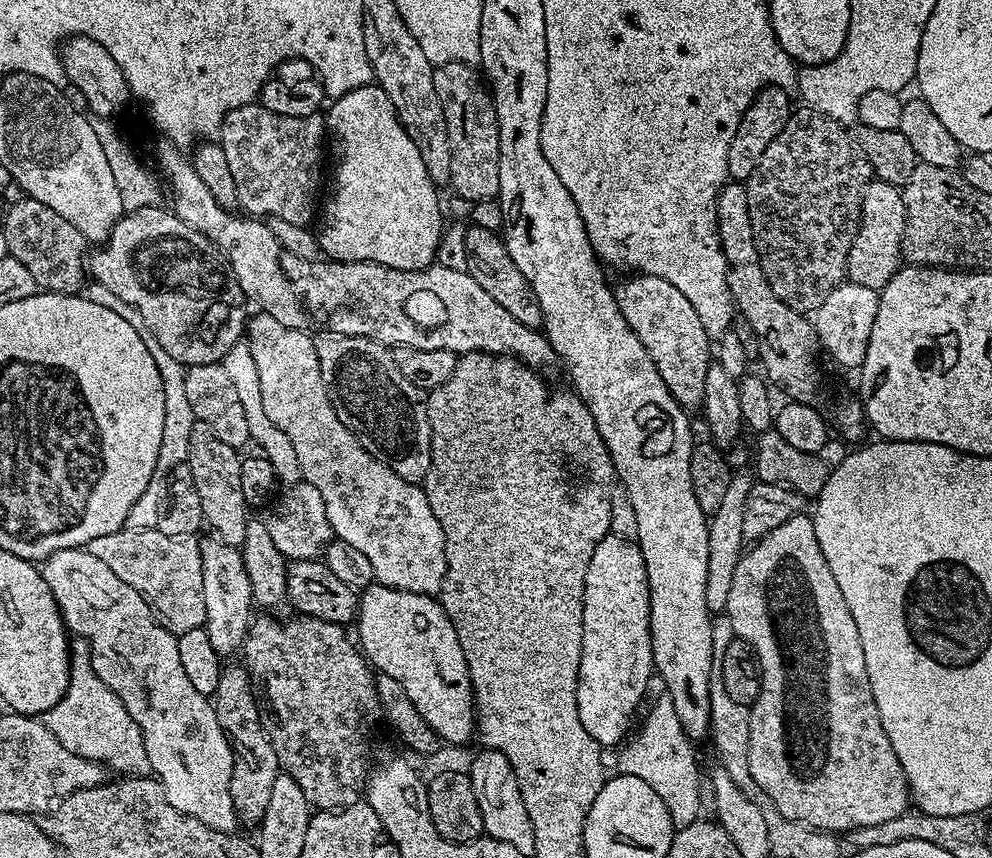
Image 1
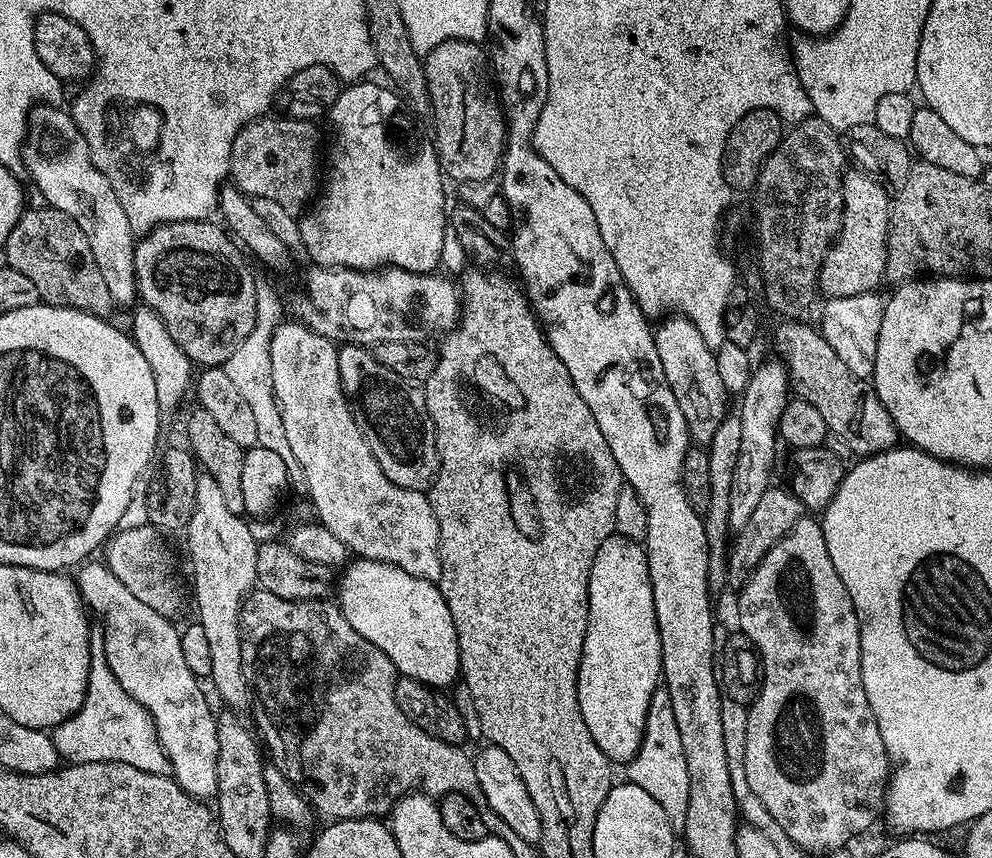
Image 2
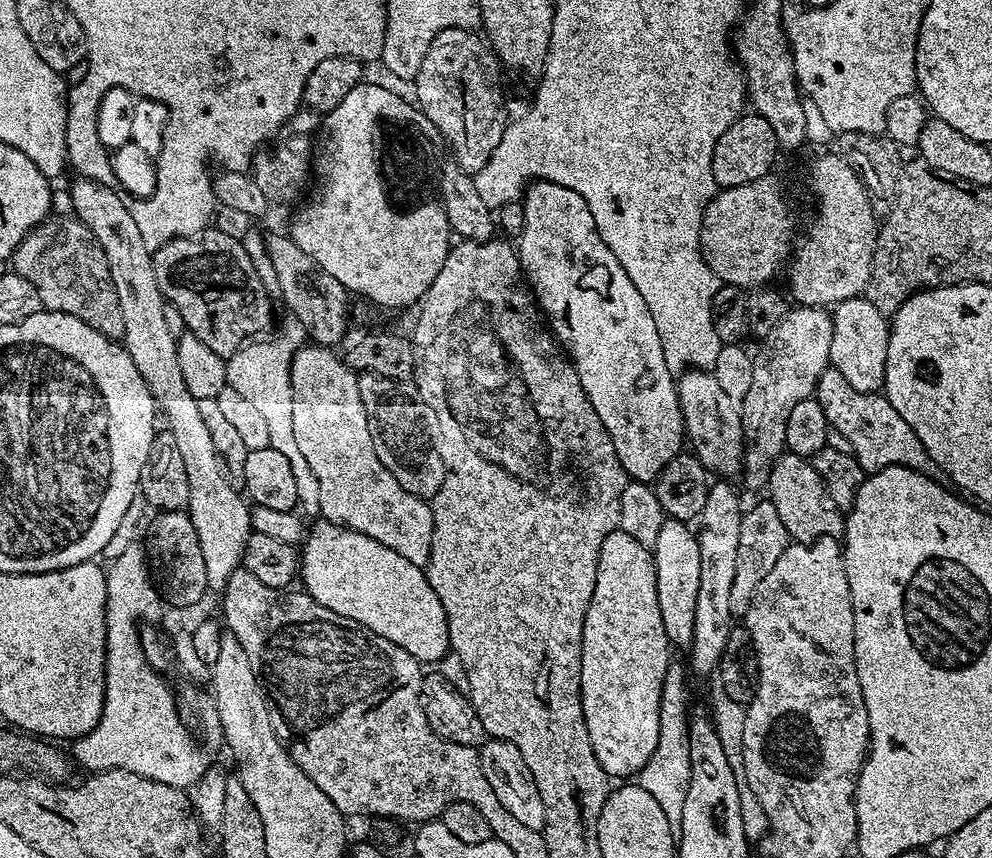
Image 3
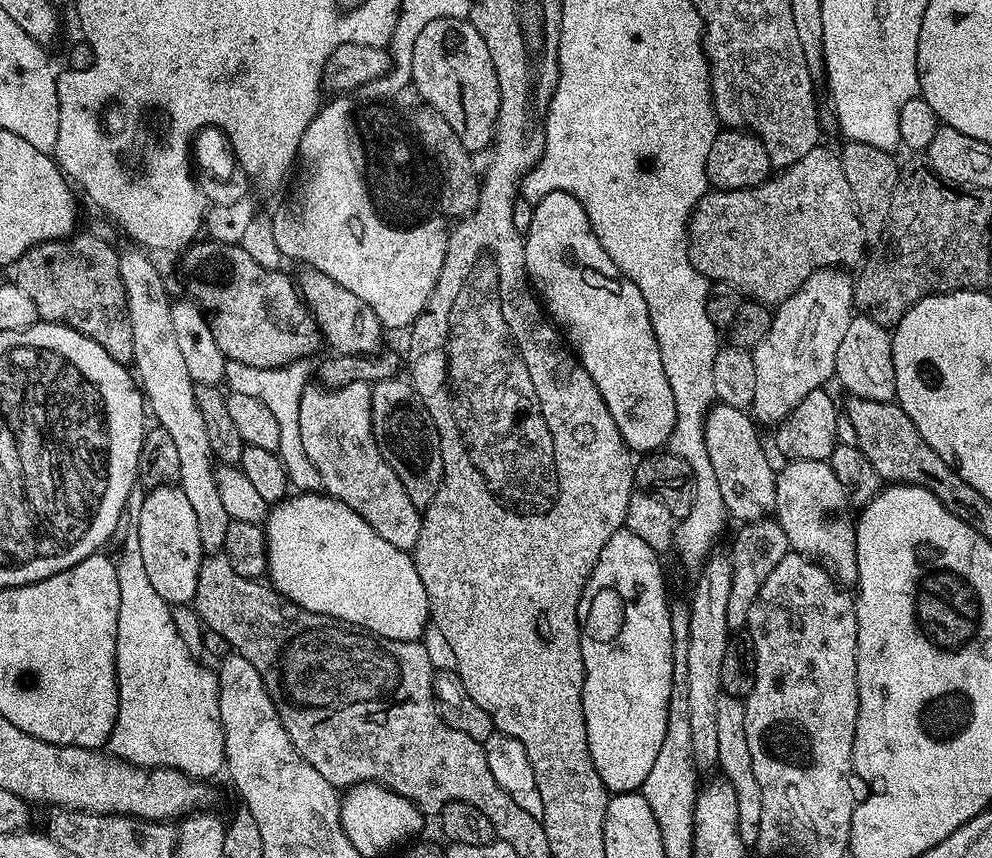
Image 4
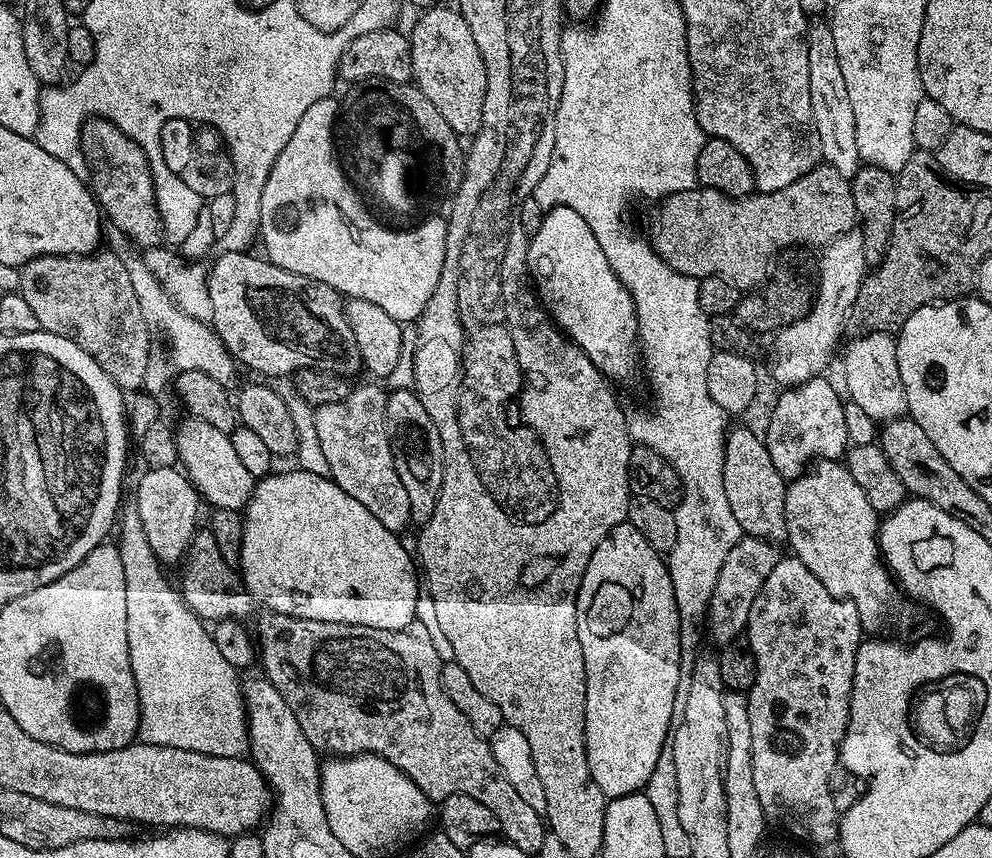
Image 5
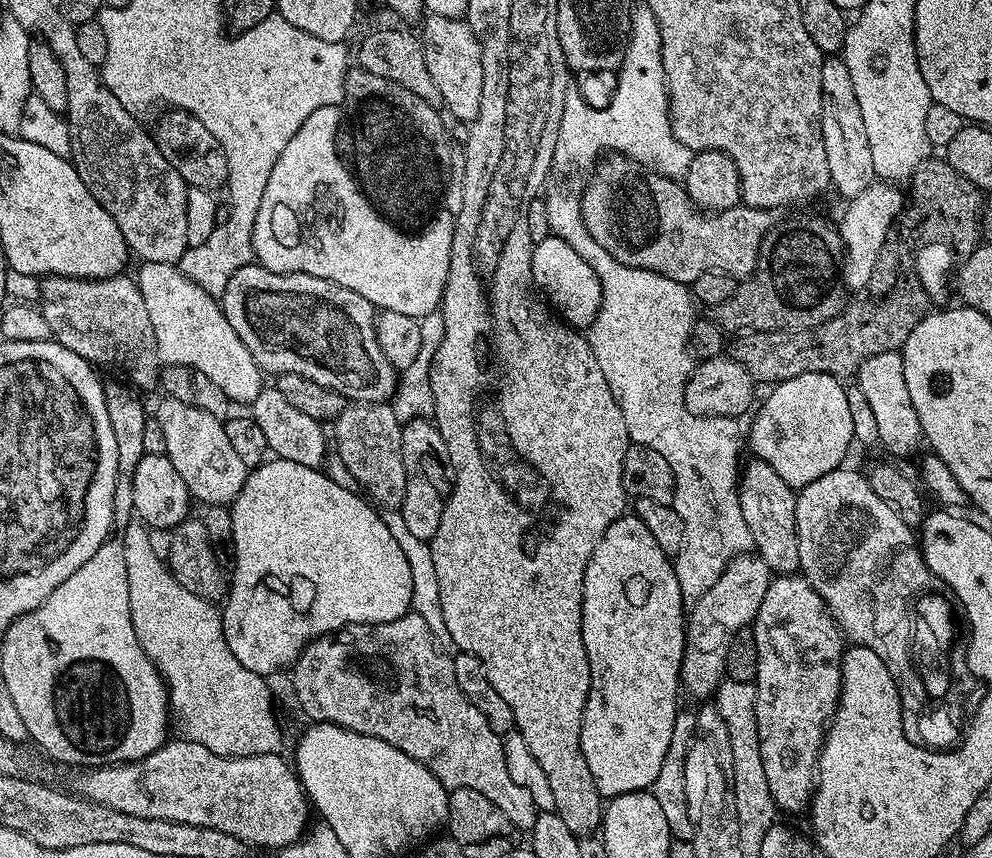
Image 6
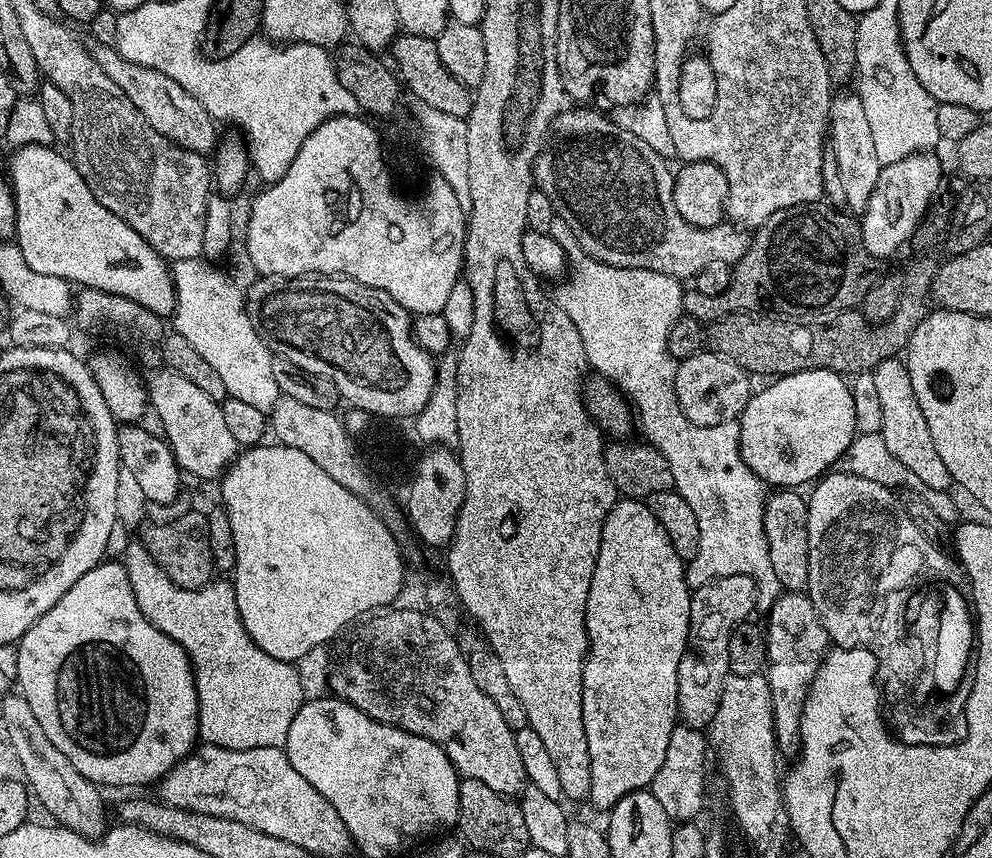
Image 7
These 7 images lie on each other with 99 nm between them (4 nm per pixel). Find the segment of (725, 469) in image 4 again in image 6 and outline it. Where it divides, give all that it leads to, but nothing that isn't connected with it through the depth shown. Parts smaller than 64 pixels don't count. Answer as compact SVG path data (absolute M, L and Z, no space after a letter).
M757 458L750 460L743 469L738 487L742 516L746 518L746 526L750 526L755 555L764 559L766 566L773 574L799 573L800 559L796 533L797 493L766 462Z

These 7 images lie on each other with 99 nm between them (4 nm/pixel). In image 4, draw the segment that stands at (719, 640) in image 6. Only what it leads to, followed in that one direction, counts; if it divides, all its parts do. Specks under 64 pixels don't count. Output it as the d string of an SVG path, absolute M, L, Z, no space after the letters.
M775 518L755 520L749 524L741 523L732 540L730 555L732 557L732 577L730 578L730 602L726 602L726 622L729 629L740 630L748 623L750 606L754 598L758 598L758 590L762 590L762 582L770 578L774 566L782 562L790 554L786 530Z

